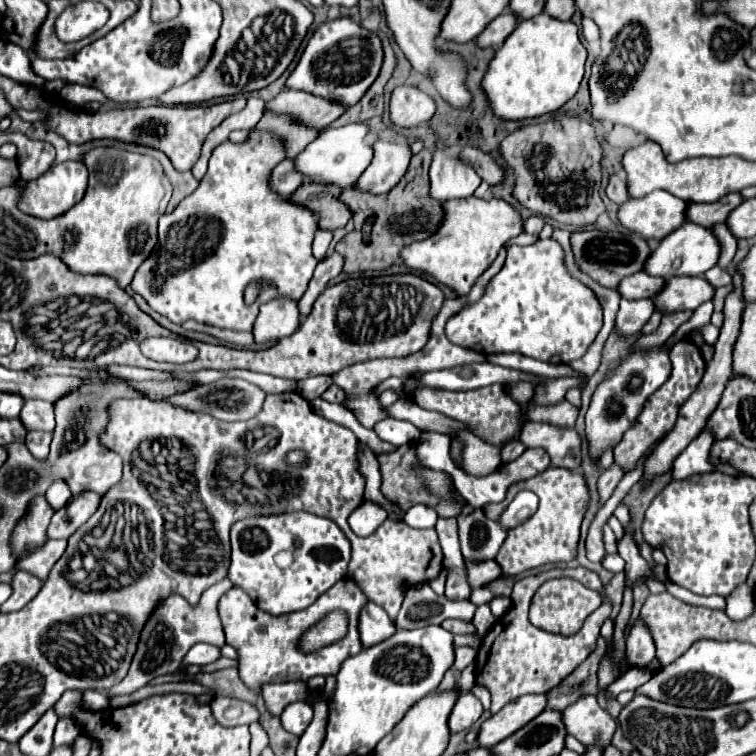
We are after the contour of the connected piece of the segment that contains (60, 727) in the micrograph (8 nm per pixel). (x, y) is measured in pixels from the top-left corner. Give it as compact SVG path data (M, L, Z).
M59 720L53 736L53 746L69 746L77 736L79 730L75 728L75 724L71 724L71 720Z

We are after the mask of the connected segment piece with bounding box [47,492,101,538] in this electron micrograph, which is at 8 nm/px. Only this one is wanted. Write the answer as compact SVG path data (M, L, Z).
M81 492L75 496L65 508L57 510L49 524L49 538L69 538L81 524L89 520L89 516L99 506L101 496L95 492Z

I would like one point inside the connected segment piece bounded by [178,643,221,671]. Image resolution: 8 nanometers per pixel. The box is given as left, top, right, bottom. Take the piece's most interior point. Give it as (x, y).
(201, 654)

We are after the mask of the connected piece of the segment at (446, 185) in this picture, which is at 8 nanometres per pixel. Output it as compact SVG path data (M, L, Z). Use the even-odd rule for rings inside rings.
M439 146L433 154L429 178L431 198L439 202L451 198L469 198L481 184L481 178L475 174L475 170L457 156L447 156L443 146Z

